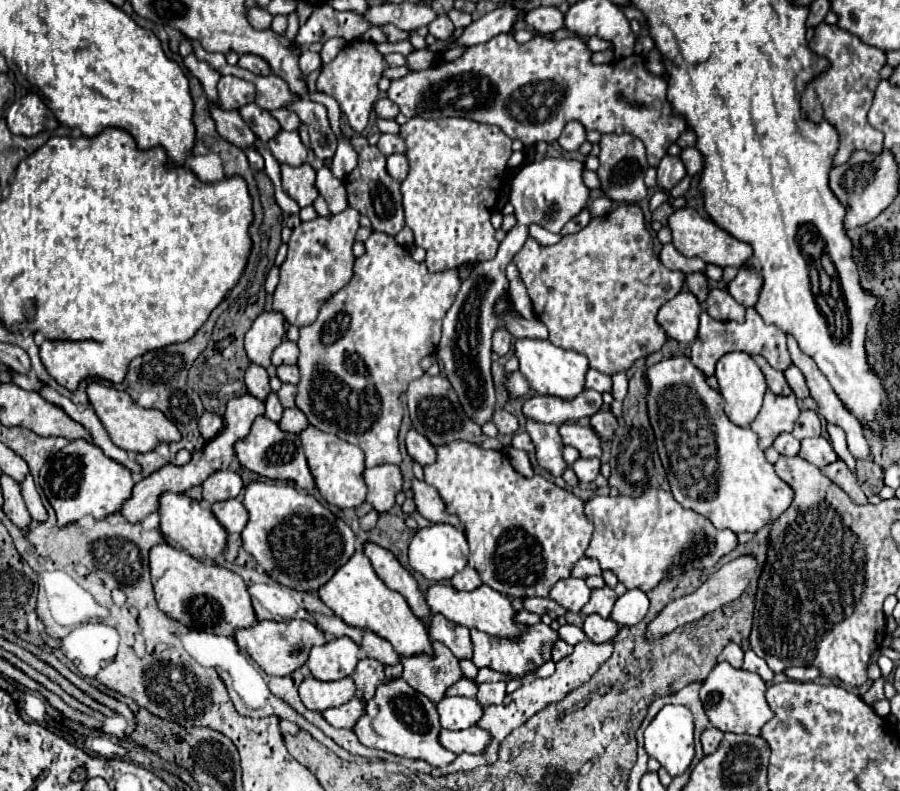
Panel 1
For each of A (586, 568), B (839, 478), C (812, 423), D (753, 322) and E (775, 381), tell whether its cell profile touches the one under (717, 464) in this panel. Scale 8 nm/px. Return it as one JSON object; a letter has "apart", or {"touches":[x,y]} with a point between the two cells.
{"A":"apart","B":"apart","C":"apart","D":{"touches":[696,367]},"E":"apart"}

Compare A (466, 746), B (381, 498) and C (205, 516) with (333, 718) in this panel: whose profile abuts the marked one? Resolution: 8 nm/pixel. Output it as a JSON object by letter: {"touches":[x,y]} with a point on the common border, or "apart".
{"A":"apart","B":"apart","C":"apart"}

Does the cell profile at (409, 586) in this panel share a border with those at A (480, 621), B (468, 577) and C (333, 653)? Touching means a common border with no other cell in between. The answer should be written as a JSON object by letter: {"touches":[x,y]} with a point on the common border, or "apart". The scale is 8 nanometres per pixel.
{"A":{"touches":[426,603]},"B":"apart","C":"apart"}

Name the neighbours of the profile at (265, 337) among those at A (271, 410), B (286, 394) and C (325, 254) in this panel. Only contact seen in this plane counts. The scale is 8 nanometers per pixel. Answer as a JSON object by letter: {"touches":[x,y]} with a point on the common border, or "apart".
{"A":"apart","B":"apart","C":{"touches":[280,314]}}

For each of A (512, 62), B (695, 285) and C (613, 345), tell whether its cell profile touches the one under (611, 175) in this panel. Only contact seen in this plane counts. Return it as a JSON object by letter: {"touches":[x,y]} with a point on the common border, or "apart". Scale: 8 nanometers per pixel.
{"A":{"touches":[634,136]},"B":"apart","C":{"touches":[626,203]}}

